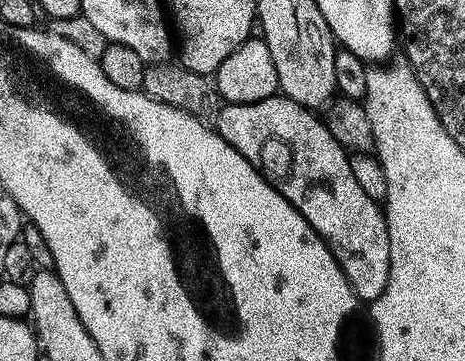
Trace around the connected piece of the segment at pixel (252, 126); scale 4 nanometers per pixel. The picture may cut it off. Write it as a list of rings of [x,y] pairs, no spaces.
[[[277,96],[258,100],[258,104],[221,105],[214,118],[214,129],[230,148],[242,152],[256,171],[290,200],[332,247],[361,303],[370,304],[386,292],[390,276],[390,232],[381,203],[364,191],[352,171],[349,151],[334,140],[323,117],[294,100]]]

